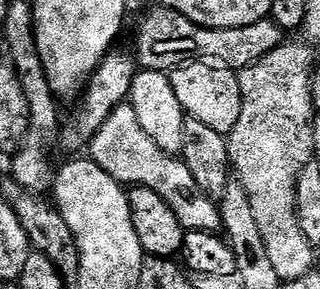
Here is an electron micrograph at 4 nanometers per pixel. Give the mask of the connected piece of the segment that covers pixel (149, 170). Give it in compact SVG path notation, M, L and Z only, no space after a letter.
M130 104L117 107L113 116L101 124L101 132L97 132L91 141L89 157L124 188L144 186L157 192L157 196L173 208L173 216L181 220L184 231L204 230L210 234L222 231L218 201L205 196L205 192L197 188L197 180L193 180L193 172L189 172L182 157L157 148L157 143L145 133L145 128L141 128L137 112L133 112Z

